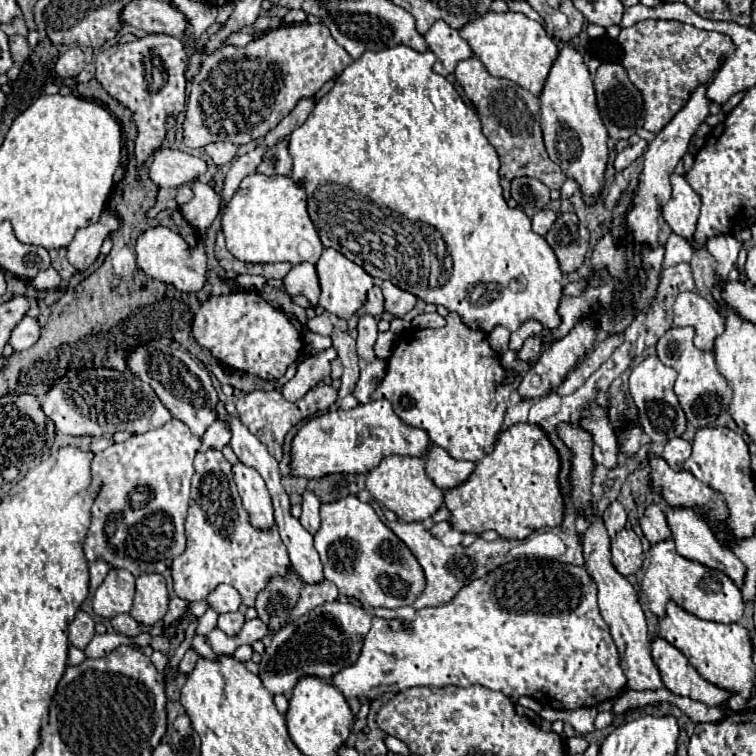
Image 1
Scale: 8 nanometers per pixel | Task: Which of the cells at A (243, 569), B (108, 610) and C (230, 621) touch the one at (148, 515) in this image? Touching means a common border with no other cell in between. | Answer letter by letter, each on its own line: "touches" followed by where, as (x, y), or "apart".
A: touches (187, 511)
B: touches (126, 570)
C: apart

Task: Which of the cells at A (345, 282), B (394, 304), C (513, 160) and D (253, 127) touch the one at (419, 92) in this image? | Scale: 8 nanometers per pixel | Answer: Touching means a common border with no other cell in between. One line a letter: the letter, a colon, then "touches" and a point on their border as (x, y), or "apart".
A: touches (352, 262)
B: touches (399, 287)
C: touches (488, 141)
D: touches (344, 69)

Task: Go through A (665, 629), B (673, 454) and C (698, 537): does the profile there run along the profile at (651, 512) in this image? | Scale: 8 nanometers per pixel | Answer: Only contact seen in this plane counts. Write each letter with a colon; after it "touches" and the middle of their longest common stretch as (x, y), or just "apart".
A: apart
B: apart
C: touches (667, 522)

